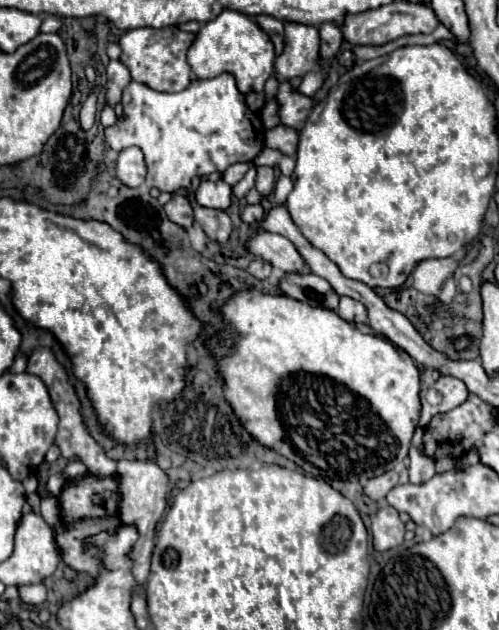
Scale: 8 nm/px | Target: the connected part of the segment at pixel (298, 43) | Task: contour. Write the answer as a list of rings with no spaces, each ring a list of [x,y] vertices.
[[[284,23],[286,45],[284,53],[276,59],[276,75],[286,81],[292,77],[304,77],[318,65],[320,35],[318,27],[304,23]]]

